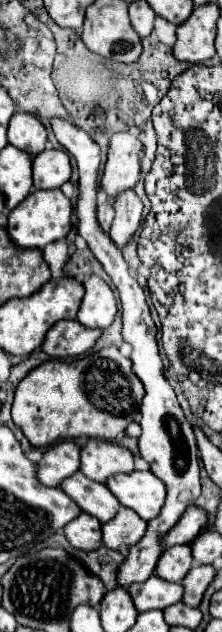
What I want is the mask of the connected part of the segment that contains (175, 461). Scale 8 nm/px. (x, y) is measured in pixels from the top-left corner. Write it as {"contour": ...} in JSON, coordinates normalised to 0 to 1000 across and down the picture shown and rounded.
{"contour":[[[248,187],[230,193],[230,203],[239,203],[266,228],[347,253],[347,266],[356,266],[356,316],[347,316],[356,354],[347,354],[347,364],[383,377],[383,383],[401,386],[428,408],[464,418],[473,430],[500,437],[509,449],[527,453],[527,459],[545,465],[554,535],[563,535],[563,541],[581,541],[599,547],[599,557],[590,557],[599,589],[617,592],[617,598],[635,598],[635,604],[653,611],[653,627],[644,627],[644,639],[635,639],[635,677],[644,677],[644,684],[626,690],[626,715],[635,715],[635,725],[671,731],[680,747],[752,772],[752,788],[743,788],[743,797],[725,804],[725,813],[671,826],[662,845],[644,848],[644,854],[572,870],[572,880],[536,896],[527,924],[572,934],[581,924],[653,921],[671,911],[689,911],[689,902],[707,896],[707,883],[734,870],[716,864],[716,848],[761,842],[788,832],[788,826],[815,820],[833,804],[878,797],[878,791],[905,785],[887,706],[878,706],[878,690],[869,690],[860,671],[833,665],[833,655],[824,655],[824,649],[797,636],[797,627],[734,595],[734,576],[725,576],[725,563],[716,563],[707,541],[698,541],[707,519],[680,506],[680,497],[671,497],[671,487],[662,487],[662,478],[653,478],[653,468],[644,468],[644,456],[617,449],[608,440],[590,440],[590,434],[572,427],[572,415],[545,405],[536,392],[455,364],[455,358],[437,351],[437,339],[428,339],[437,291],[428,288],[437,288],[437,269],[446,269],[446,231],[410,222],[410,215],[383,206],[320,196],[311,190]]]}

